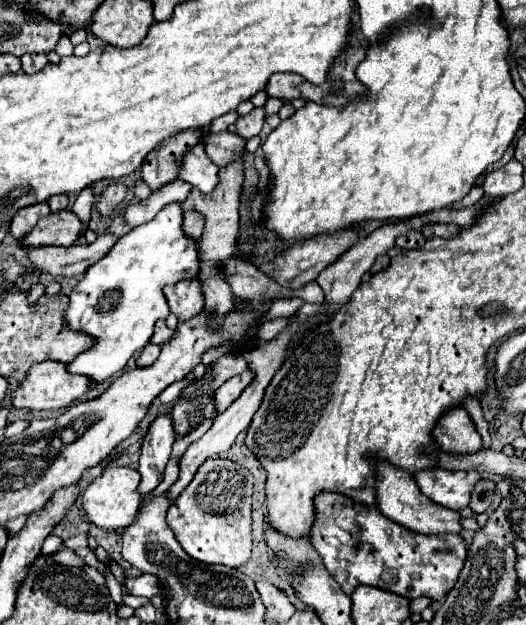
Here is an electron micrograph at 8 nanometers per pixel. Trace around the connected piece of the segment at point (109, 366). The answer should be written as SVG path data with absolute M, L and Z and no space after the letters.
M169 203L145 225L135 227L109 249L109 253L93 263L79 285L69 295L67 323L75 331L97 337L95 347L75 357L67 367L71 373L87 375L93 383L101 383L125 369L127 361L139 353L153 335L153 325L170 314L163 287L199 273L197 241L183 231L181 203Z

